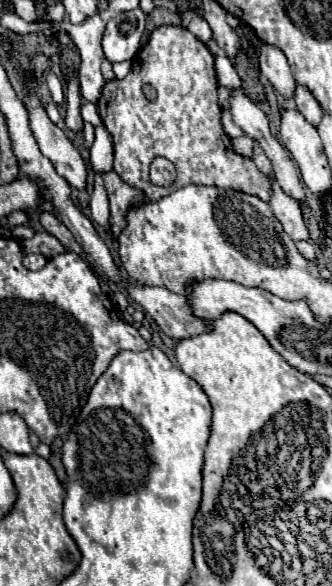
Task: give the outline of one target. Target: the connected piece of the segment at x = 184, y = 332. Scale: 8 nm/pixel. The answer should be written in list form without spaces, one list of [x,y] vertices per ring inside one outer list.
[[[126,286],[126,290],[130,298],[142,304],[142,308],[156,320],[160,330],[174,340],[190,338],[208,330],[208,322],[192,316],[186,298],[180,294],[158,286]]]

